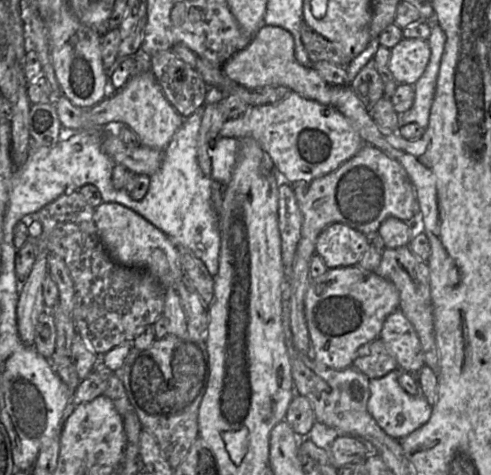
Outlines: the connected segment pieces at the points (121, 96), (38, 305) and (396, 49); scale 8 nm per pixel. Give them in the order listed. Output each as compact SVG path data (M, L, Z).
M151 70L131 76L120 91L108 93L98 104L85 110L89 125L96 128L127 126L139 138L141 145L158 150L165 149L185 119L167 101Z
M37 248L35 263L27 280L21 283L17 304L17 326L22 342L34 346L35 328L39 315L47 311L43 301L43 282L48 273L49 252Z
M403 38L390 51L389 69L397 83L414 85L429 63L431 50L428 41Z

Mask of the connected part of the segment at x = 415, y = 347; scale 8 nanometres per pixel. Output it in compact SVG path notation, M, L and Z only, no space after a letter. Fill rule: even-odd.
M400 309L387 316L379 339L393 355L401 371L417 375L425 365L418 335Z

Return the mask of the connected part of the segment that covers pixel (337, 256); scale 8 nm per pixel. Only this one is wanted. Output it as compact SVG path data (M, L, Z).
M331 223L318 235L315 252L328 268L356 266L369 245L362 232L343 223Z

